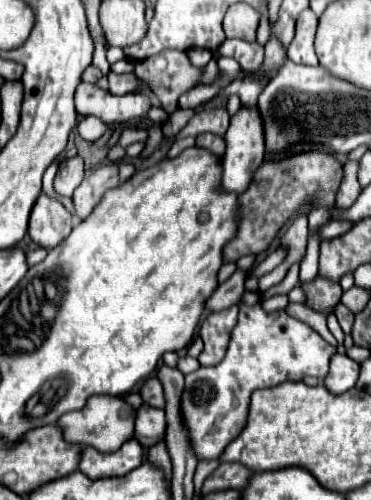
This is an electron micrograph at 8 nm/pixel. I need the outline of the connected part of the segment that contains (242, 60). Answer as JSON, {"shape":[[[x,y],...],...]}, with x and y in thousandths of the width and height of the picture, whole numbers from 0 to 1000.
{"shape":[[[609,78],[588,102],[593,114],[631,114],[652,138],[695,142],[712,118],[712,94],[701,86],[668,86],[652,78]]]}

